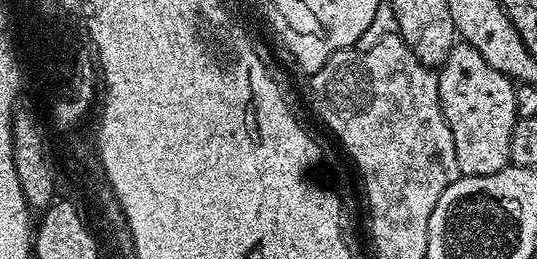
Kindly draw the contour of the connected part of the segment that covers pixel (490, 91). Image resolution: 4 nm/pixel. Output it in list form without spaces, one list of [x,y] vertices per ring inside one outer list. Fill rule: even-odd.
[[[456,43],[447,61],[437,72],[439,101],[453,134],[459,176],[497,174],[511,164],[509,142],[513,138],[515,115],[515,84],[510,76],[493,70],[473,46]]]

